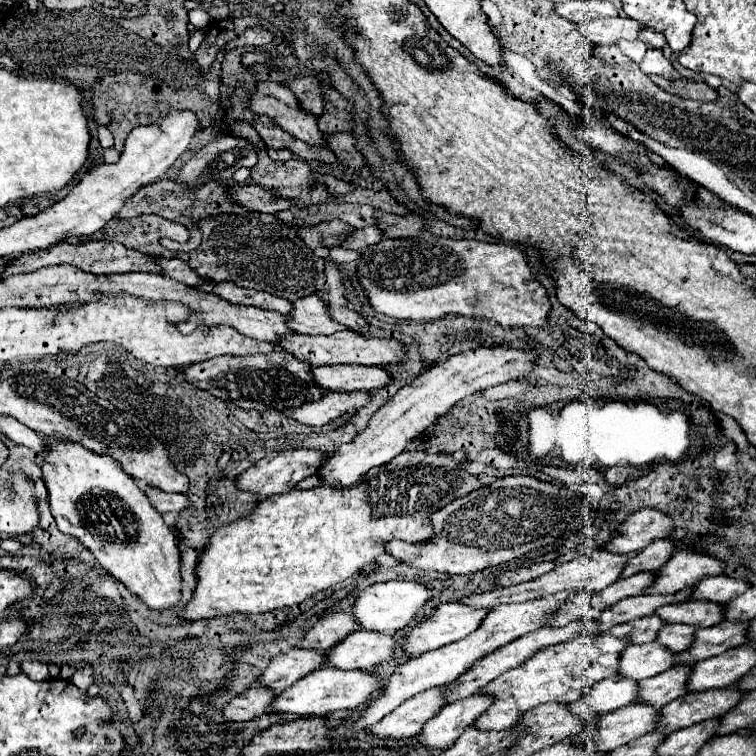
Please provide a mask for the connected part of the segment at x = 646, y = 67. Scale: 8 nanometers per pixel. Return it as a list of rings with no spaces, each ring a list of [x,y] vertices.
[[[649,49],[645,59],[641,61],[641,71],[647,75],[659,75],[667,79],[683,79],[683,75],[663,57],[661,49]]]

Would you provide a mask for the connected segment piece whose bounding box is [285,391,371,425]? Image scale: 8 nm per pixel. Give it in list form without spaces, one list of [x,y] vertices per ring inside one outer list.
[[[351,391],[351,393],[325,393],[317,403],[305,403],[297,409],[285,411],[287,417],[305,423],[305,425],[325,425],[337,417],[343,417],[351,411],[365,407],[371,399],[369,391]]]

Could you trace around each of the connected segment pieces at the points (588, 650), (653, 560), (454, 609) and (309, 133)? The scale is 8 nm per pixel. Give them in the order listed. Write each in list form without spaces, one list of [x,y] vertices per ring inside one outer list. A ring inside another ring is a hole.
[[[603,633],[599,637],[579,635],[567,643],[559,643],[549,649],[541,649],[535,657],[527,659],[521,667],[511,669],[499,675],[495,681],[485,685],[481,693],[491,693],[495,703],[475,721],[475,725],[483,731],[487,729],[509,729],[519,723],[523,713],[535,709],[535,705],[543,703],[571,703],[583,697],[583,689],[619,673],[619,653],[629,645],[627,639],[613,637]]]
[[[673,537],[653,541],[649,547],[645,547],[635,557],[631,557],[631,561],[627,561],[623,577],[629,577],[629,575],[641,573],[641,571],[657,571],[671,559],[671,555],[675,551],[677,551],[677,545],[675,545]]]
[[[443,603],[429,619],[407,633],[403,651],[407,655],[421,655],[459,641],[471,635],[487,613],[489,609],[471,609],[463,603]]]
[[[275,81],[259,83],[257,93],[251,99],[251,109],[259,115],[263,113],[273,117],[287,133],[309,143],[311,147],[329,149],[325,135],[317,125],[319,117],[301,109],[301,103],[287,85]]]

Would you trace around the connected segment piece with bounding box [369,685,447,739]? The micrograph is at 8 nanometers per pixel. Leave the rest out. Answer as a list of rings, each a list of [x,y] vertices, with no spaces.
[[[441,685],[435,689],[427,689],[407,699],[391,713],[387,713],[387,717],[383,717],[379,723],[369,727],[369,733],[387,737],[387,739],[413,737],[421,733],[421,727],[425,725],[425,721],[437,715],[437,711],[443,707],[443,701],[447,701],[447,697],[443,697]]]

